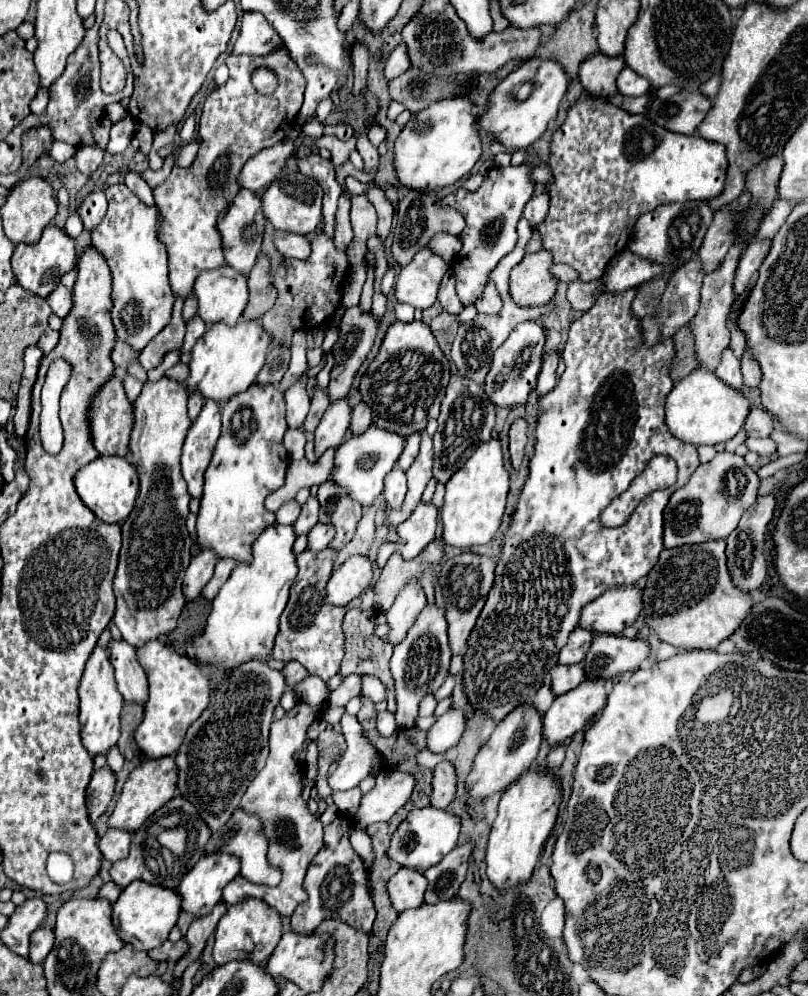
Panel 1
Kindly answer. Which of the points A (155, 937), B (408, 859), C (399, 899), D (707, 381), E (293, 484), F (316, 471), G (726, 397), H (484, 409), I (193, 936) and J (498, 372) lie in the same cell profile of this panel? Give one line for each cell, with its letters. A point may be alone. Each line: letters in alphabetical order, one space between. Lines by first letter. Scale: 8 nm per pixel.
A
B
C
D G
E F
H
I
J

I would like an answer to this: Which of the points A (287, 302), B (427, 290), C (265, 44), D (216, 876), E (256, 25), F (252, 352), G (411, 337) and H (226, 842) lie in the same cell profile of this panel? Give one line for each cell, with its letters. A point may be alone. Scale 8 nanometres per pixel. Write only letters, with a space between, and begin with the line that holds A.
A
B
C E
D
F
G
H

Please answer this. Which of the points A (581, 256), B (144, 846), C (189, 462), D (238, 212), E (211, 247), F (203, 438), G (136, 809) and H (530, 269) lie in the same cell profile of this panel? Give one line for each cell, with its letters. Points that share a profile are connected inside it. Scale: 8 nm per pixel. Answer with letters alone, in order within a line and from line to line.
A
B
C F
D
E
G
H

